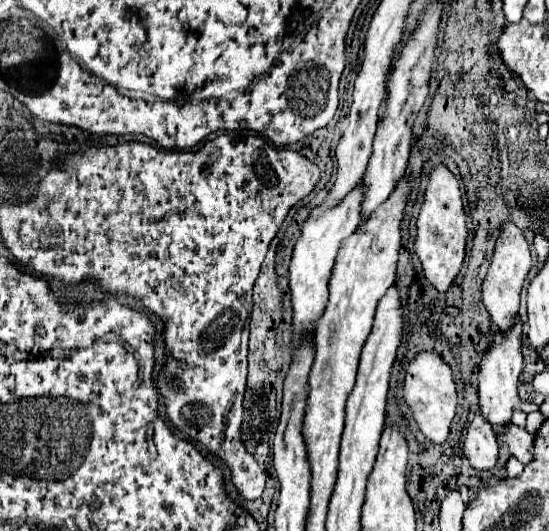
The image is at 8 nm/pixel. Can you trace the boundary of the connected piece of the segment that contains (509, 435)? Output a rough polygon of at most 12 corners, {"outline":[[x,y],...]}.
{"outline":[[505,424],[501,440],[511,454],[527,464],[533,434]]}

